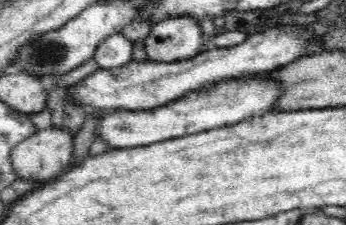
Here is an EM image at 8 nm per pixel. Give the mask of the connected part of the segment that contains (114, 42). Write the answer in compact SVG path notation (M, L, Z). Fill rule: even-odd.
M120 32L106 38L98 45L98 50L93 58L102 70L122 67L133 61L132 48L134 48L134 44Z

